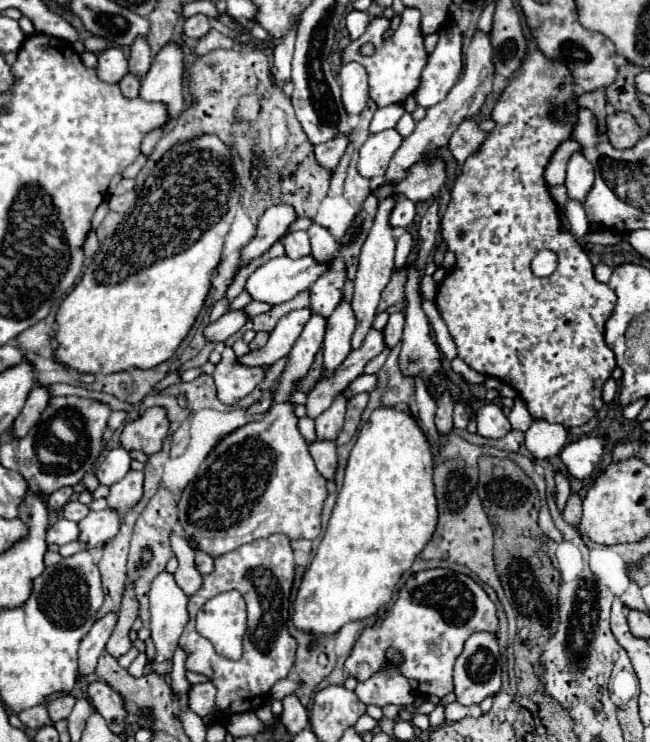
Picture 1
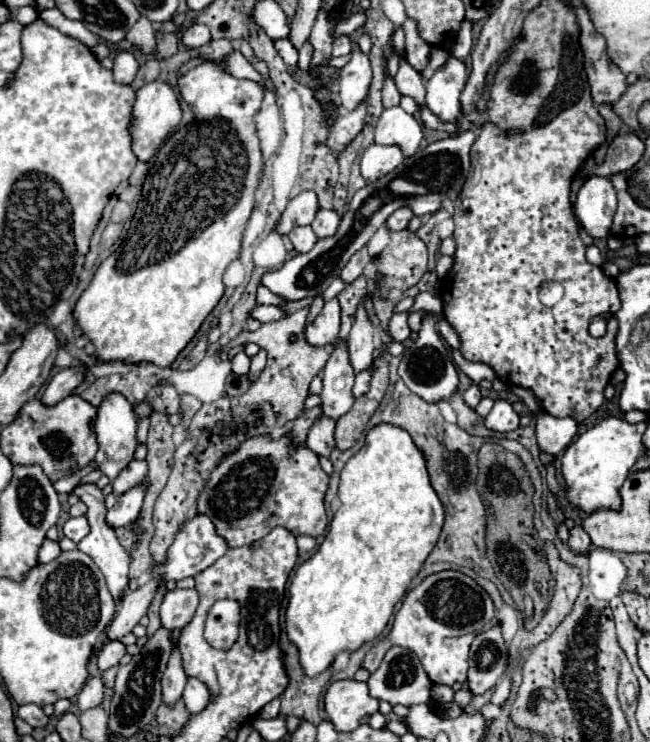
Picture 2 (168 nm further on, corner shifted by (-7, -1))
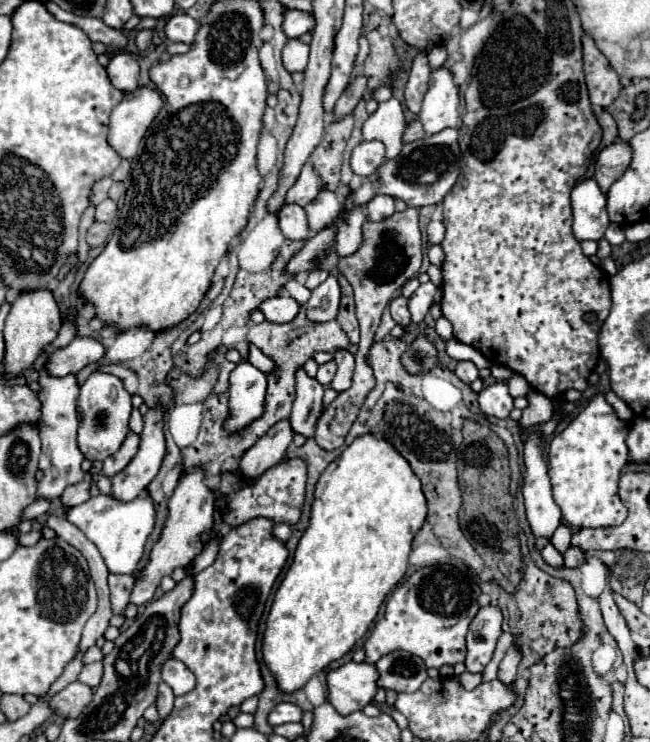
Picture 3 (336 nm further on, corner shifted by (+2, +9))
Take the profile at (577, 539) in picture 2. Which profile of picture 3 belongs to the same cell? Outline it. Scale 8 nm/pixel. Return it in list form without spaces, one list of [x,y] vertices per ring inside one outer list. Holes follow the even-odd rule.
[[[569,546],[567,552],[563,554],[563,558],[565,558],[565,566],[573,568],[573,566],[579,566],[581,562],[585,562],[585,552],[577,546]]]

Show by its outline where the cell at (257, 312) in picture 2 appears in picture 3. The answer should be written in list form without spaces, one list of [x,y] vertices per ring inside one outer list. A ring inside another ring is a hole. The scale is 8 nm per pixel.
[[[281,294],[281,296],[265,300],[259,306],[259,310],[265,314],[265,318],[269,322],[279,322],[281,324],[281,322],[289,322],[289,320],[293,320],[293,316],[297,316],[299,304],[293,298],[289,298],[287,294]]]

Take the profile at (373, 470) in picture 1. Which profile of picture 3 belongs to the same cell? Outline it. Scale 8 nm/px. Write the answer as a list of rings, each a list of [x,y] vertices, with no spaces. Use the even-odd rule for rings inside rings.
[[[357,436],[321,474],[311,506],[309,528],[299,540],[293,564],[275,592],[263,638],[263,660],[269,664],[283,692],[299,690],[329,662],[347,654],[377,618],[385,596],[399,584],[407,570],[411,542],[427,516],[421,482],[409,462],[385,438]]]

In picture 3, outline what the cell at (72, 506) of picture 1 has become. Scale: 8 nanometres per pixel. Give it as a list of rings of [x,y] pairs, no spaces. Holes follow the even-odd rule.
[[[85,474],[85,480],[83,480],[81,484],[69,486],[69,488],[59,496],[61,504],[63,504],[65,508],[73,508],[73,506],[77,506],[77,504],[87,502],[87,500],[91,498],[91,496],[89,496],[89,484],[91,484],[91,474]]]

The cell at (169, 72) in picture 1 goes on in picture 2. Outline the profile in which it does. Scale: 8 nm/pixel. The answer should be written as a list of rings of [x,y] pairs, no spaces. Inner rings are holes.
[[[156,80],[156,82],[150,82],[146,86],[142,86],[138,92],[136,92],[136,102],[132,106],[132,122],[128,126],[128,132],[130,132],[130,138],[132,138],[132,150],[136,154],[138,160],[146,162],[150,160],[156,150],[162,146],[162,142],[166,140],[166,136],[178,128],[180,124],[180,118],[182,118],[182,110],[180,110],[180,102],[178,102],[178,96],[174,94],[174,90]]]

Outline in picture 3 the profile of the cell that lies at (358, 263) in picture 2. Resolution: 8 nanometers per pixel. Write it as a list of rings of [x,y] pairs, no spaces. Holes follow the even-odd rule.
[[[357,208],[357,212],[349,212],[349,216],[345,216],[345,224],[341,224],[341,232],[337,232],[337,246],[335,246],[335,250],[341,258],[347,258],[361,248],[361,242],[363,242],[361,226],[363,226],[365,218],[367,218],[367,214],[361,212],[361,208]]]

